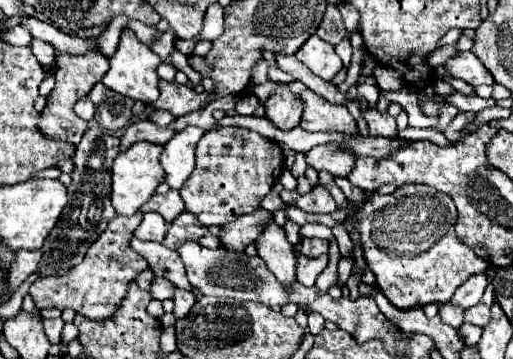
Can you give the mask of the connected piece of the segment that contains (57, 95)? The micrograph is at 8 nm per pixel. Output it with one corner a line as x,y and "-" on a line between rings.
57,52
57,60
59,60
59,68
55,70
55,88
53,92
47,96
47,106
41,112
41,122
39,122
39,132
43,136
51,136
63,142
71,142
71,144
79,144
85,130
87,130
87,122
81,120
75,112
73,106
79,98
87,96
89,90
103,80
105,72
109,70
109,60
105,56
101,56
99,52
91,52
85,56
69,56
69,54
61,54

